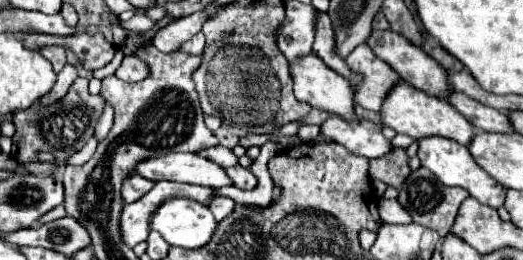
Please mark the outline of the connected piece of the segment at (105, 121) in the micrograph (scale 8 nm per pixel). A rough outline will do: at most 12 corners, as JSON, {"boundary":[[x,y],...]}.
{"boundary":[[106,103],[106,109],[96,125],[96,137],[98,141],[106,139],[114,111]]}

